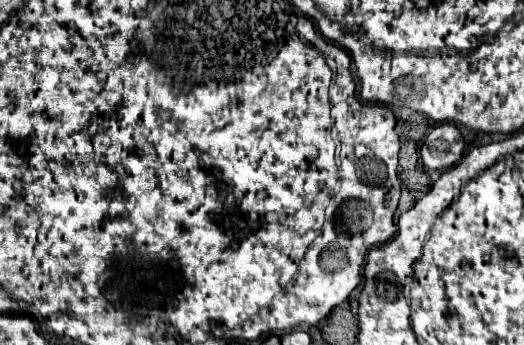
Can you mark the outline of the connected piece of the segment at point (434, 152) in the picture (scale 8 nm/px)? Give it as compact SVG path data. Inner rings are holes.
M454 124L436 126L422 144L422 160L432 170L454 166L464 152L464 140Z

